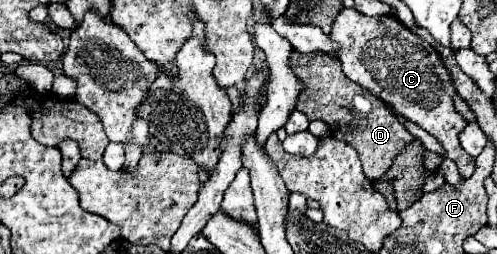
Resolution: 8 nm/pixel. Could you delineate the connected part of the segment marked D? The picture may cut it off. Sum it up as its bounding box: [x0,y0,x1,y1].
[291,53,417,181]

